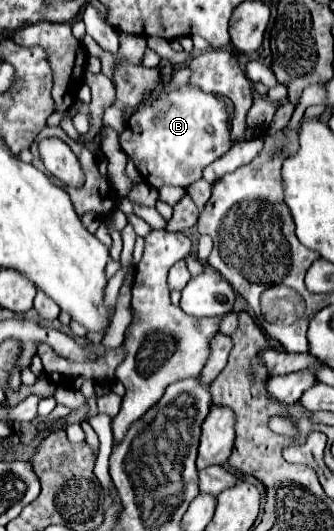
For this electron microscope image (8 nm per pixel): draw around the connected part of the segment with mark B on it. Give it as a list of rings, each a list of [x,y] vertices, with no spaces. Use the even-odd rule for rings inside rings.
[[[191,85],[159,97],[149,107],[141,107],[129,117],[127,125],[129,131],[119,135],[121,149],[135,163],[143,181],[153,189],[161,189],[163,185],[189,187],[201,179],[207,165],[223,157],[231,147],[225,103]]]

